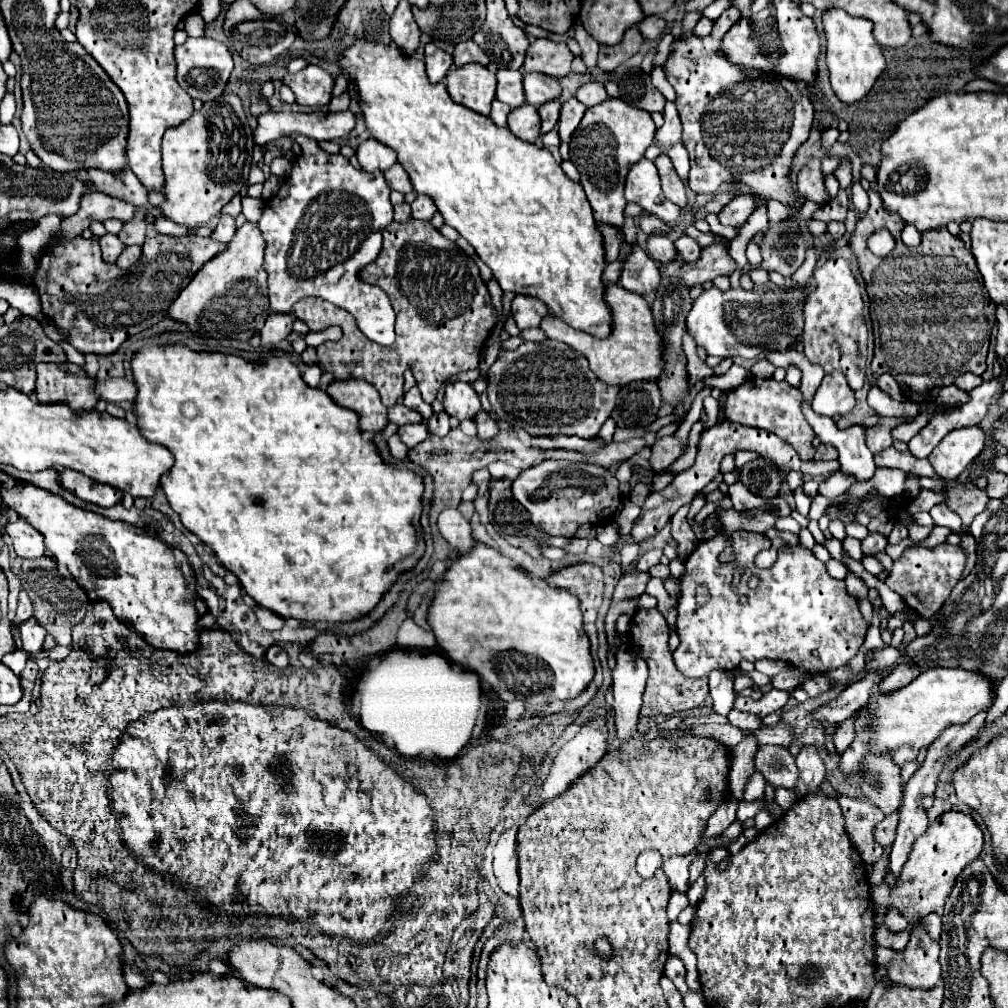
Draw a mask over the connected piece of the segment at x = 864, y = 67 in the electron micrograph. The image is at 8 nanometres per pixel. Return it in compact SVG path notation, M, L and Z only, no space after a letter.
M833 8L823 12L823 26L827 34L827 66L831 72L833 92L841 102L853 104L869 94L869 90L885 70L883 52L871 34L873 24L867 18L855 18L845 10Z

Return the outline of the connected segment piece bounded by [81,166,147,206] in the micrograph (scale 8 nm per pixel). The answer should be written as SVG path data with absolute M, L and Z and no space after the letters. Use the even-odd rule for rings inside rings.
M125 166L117 174L105 170L81 170L81 172L85 174L85 178L93 178L93 190L101 190L117 198L127 198L127 202L133 202L133 206L147 204L147 192L129 166Z

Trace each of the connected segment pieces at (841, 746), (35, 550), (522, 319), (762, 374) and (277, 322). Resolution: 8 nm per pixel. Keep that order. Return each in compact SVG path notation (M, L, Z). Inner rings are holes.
M857 712L851 716L851 718L847 718L837 730L837 734L833 736L835 738L835 748L837 748L837 752L843 752L845 750L845 746L849 746L849 742L853 742L853 736L855 736L855 720L857 720Z
M23 518L9 522L5 526L9 538L13 540L13 548L17 552L17 556L21 558L39 558L45 554L45 544L43 544L43 536L29 526Z
M515 296L511 316L517 324L519 330L525 328L535 328L541 324L541 320L549 314L549 308L545 308L543 302L537 302L537 298L525 298L525 296Z
M759 360L759 362L753 364L753 368L751 368L751 374L753 374L755 378L771 378L773 372L775 372L775 366L769 364L769 362L765 362L765 360Z
M271 314L261 328L261 346L275 346L291 334L293 316L291 314Z

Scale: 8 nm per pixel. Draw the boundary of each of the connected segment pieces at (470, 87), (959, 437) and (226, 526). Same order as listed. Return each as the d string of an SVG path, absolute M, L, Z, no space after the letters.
M469 64L469 66L453 68L449 70L445 84L453 102L477 114L489 116L491 102L495 98L497 80L495 74L491 74L485 66Z
M977 426L951 430L939 446L929 454L929 462L939 478L945 482L957 480L973 458L977 458L985 444L985 432Z
M183 344L145 346L141 352L137 352L137 354L133 356L133 376L135 376L137 390L139 390L137 400L135 400L135 414L137 414L137 420L139 420L137 426L139 426L141 434L143 434L149 442L163 444L163 446L169 448L171 454L175 456L173 470L169 470L169 474L165 474L165 478L161 478L161 486L163 486L163 490L165 490L165 494L167 494L169 506L179 514L183 526L185 526L189 532L193 532L203 544L207 544L207 546L217 554L219 562L239 578L239 582L241 582L241 586L245 588L247 596L251 596L259 606L263 606L263 608L275 612L275 614L281 616L281 618L295 618L295 620L299 620L299 622L331 622L331 624L335 624L335 622L359 620L359 618L367 616L367 614L379 604L379 600L383 598L383 594L389 592L389 588L393 586L387 578L383 578L383 574L385 574L387 570L391 570L397 562L401 562L403 558L407 558L409 554L413 554L415 548L417 548L417 532L419 532L419 528L421 528L419 518L421 518L421 510L423 510L423 506L421 506L421 496L423 496L423 488L425 488L425 486L423 486L423 478L421 478L419 474L415 474L413 470L403 468L403 466L387 466L387 464L383 462L383 458L379 456L377 446L375 446L373 442L365 442L365 440L361 438L361 430L357 428L357 412L335 404L333 398L331 398L327 392L323 392L323 390L319 390L319 388L307 386L307 384L303 382L303 378L301 378L299 368L297 368L291 360L287 360L287 358L269 358L267 364L259 364L259 362L251 364L251 362L245 362L245 360L241 360L241 358L237 358L237 356L227 356L227 354L221 354L221 352L211 352L211 354L209 354L209 352L201 352L201 354L199 354L199 352L191 352L191 350L189 350L187 346L183 346Z

